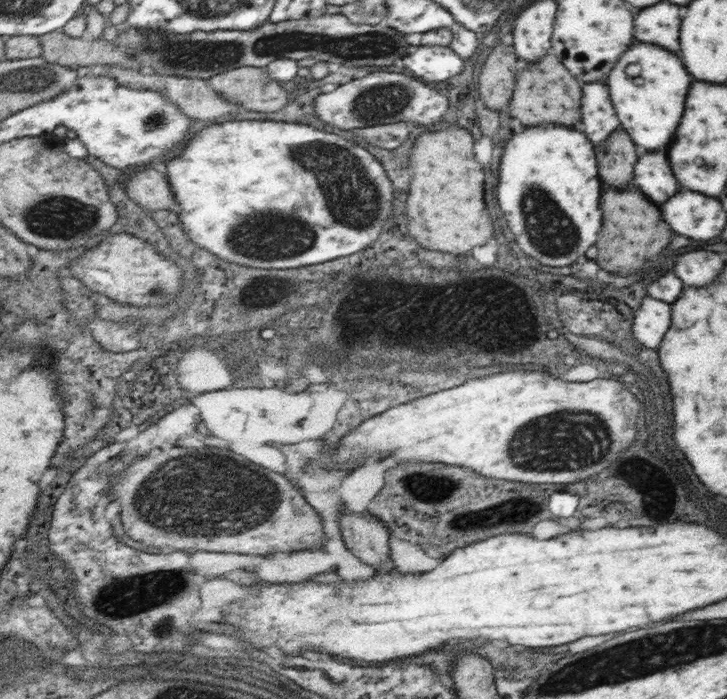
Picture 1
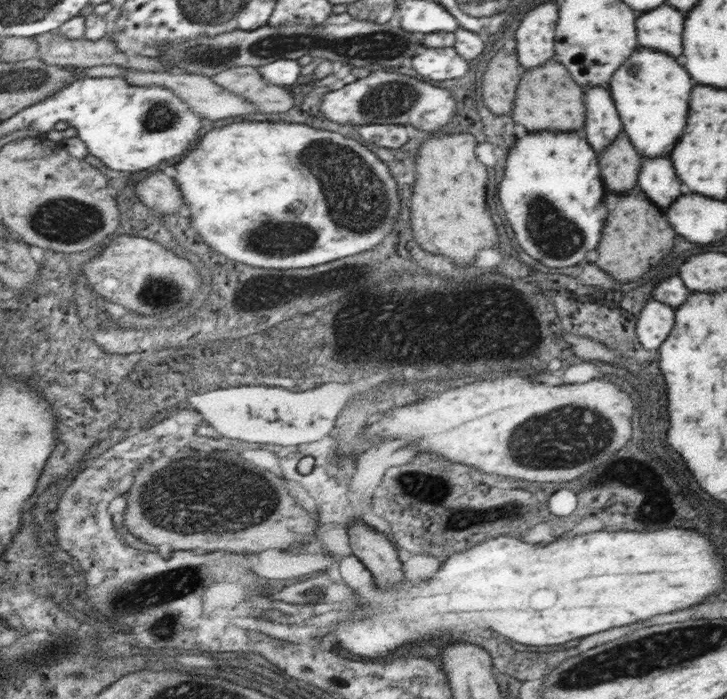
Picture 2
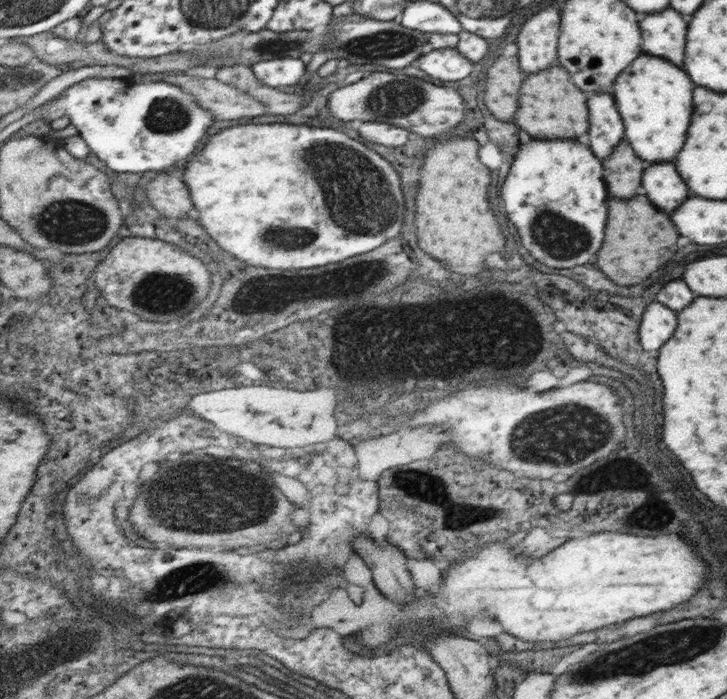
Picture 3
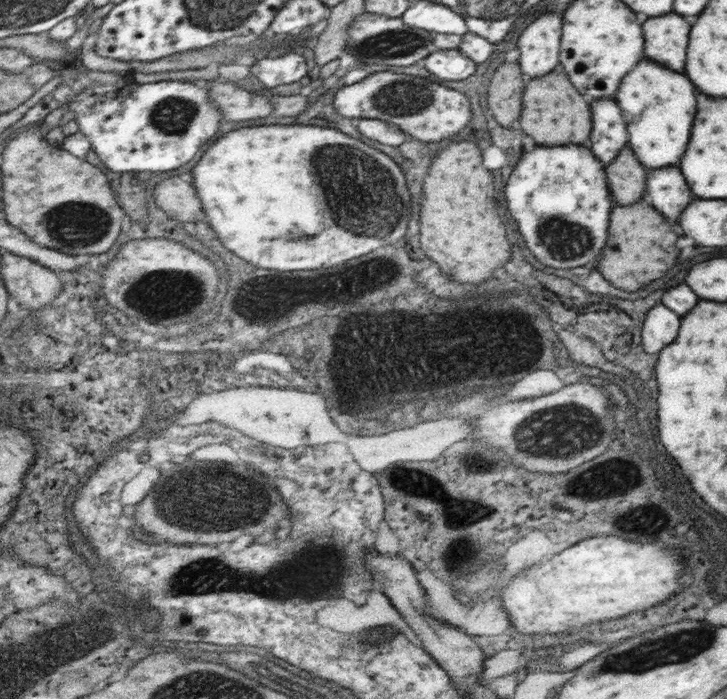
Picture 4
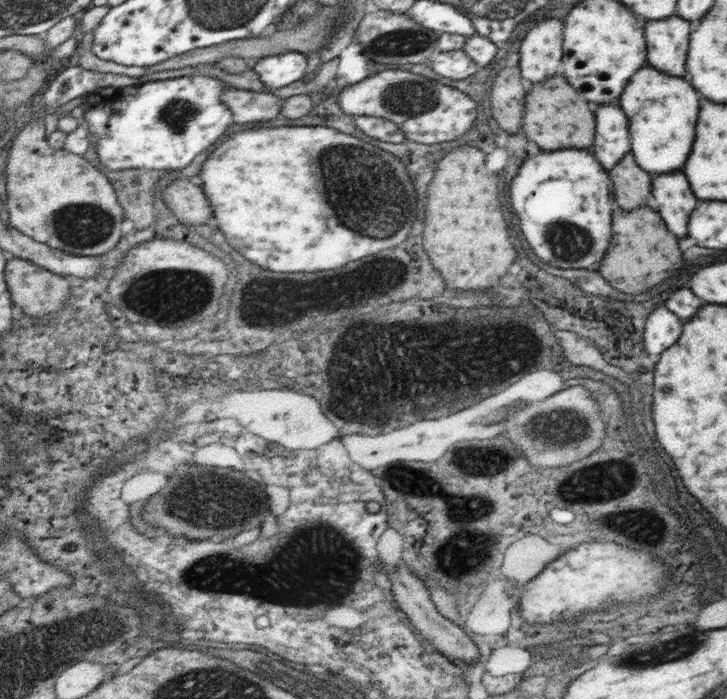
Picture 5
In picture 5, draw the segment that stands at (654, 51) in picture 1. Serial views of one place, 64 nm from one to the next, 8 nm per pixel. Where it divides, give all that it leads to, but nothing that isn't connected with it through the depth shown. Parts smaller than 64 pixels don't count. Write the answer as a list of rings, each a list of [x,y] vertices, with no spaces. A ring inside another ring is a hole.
[[[640,68],[634,74],[634,84],[626,88],[620,108],[629,117],[629,130],[634,128],[634,150],[638,164],[652,174],[668,174],[682,170],[696,138],[696,122],[700,112],[700,94],[690,82],[666,76],[652,68]]]

